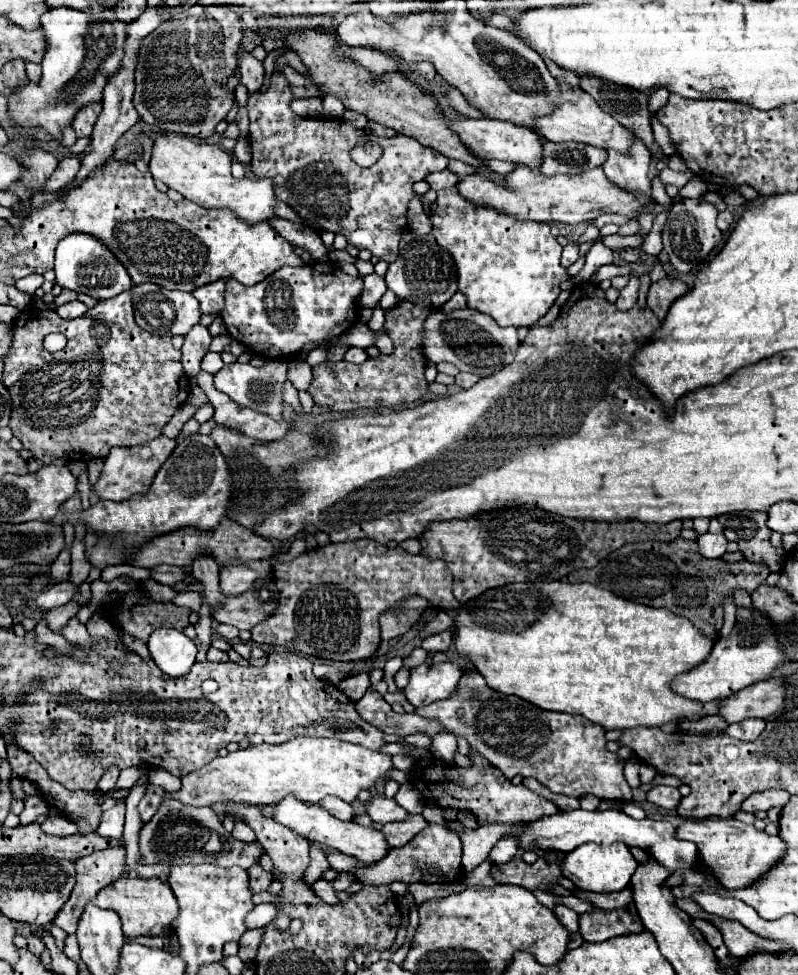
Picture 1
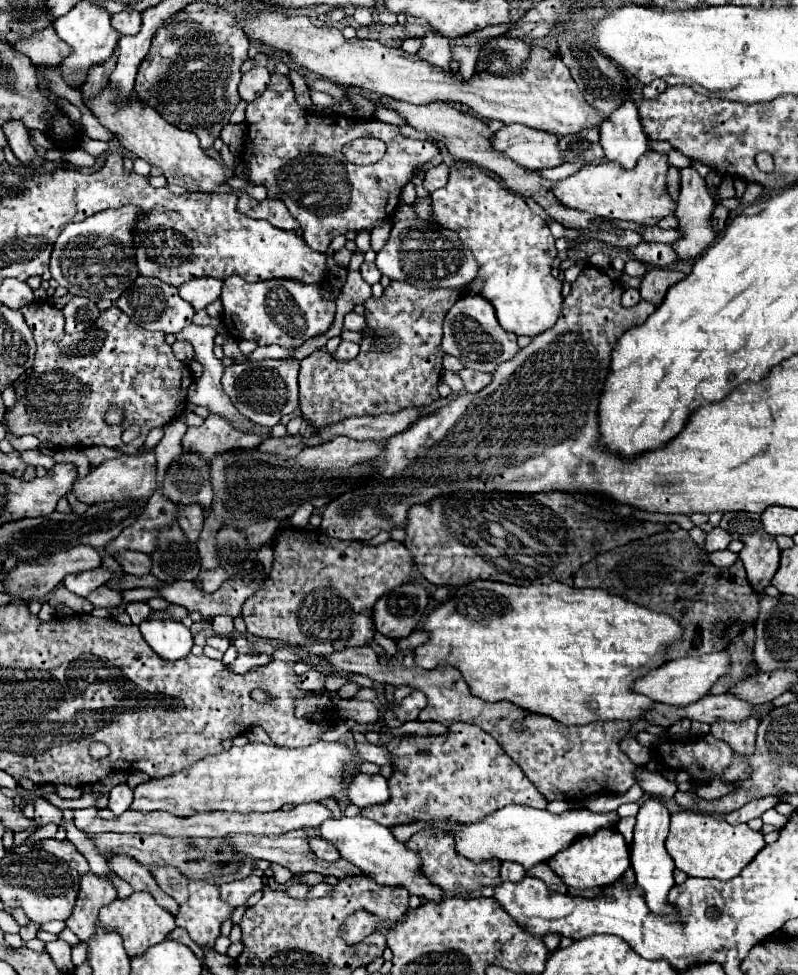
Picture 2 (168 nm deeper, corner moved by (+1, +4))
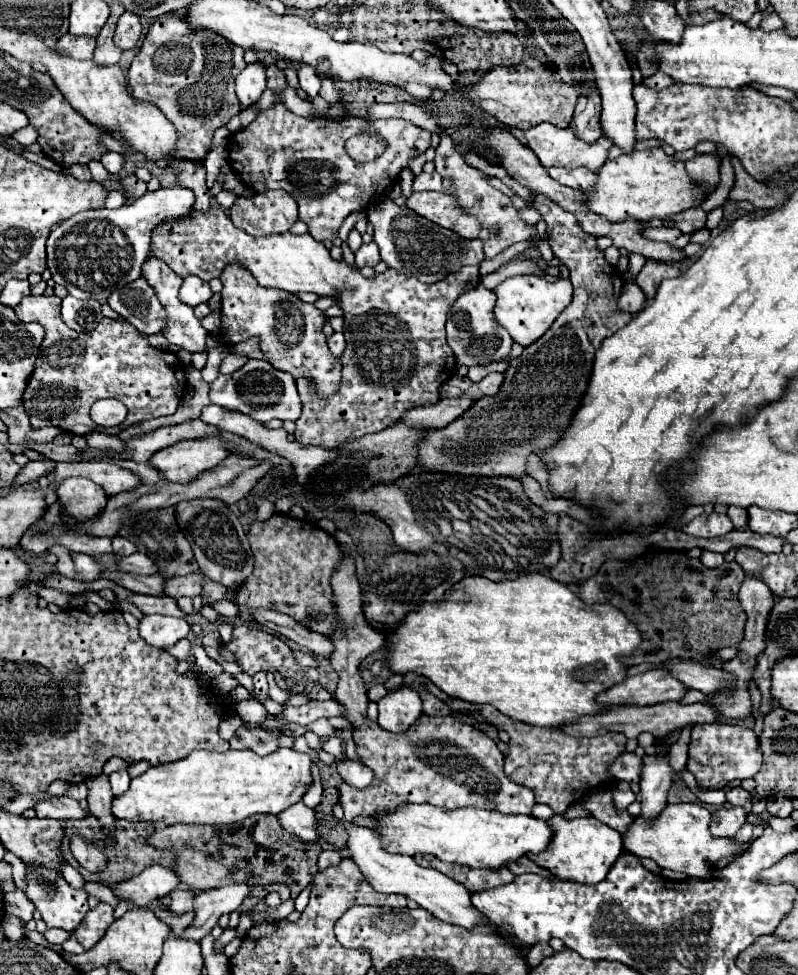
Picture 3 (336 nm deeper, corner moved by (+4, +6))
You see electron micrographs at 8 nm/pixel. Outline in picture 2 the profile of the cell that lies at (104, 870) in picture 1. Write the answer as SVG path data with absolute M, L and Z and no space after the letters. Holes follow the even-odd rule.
M93 872L81 878L79 900L75 904L75 912L67 920L67 928L71 928L81 942L87 942L95 936L97 914L103 906L111 904L117 898L117 892L109 880L95 876Z

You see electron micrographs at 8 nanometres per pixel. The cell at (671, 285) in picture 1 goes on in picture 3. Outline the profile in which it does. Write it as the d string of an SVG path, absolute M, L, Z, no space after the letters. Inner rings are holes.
M648 260L644 264L644 268L640 270L640 274L636 276L636 284L642 288L642 292L646 294L648 300L652 300L656 296L656 290L660 286L660 282L664 278L676 278L680 276L680 270L672 264L666 262L656 262L656 260Z

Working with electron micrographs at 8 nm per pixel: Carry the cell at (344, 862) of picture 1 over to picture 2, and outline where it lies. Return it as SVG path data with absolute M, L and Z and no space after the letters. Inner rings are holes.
M313 834L313 836L309 836L307 842L311 844L311 850L313 850L315 856L319 856L319 858L323 858L323 860L337 860L337 858L339 858L337 848L335 848L329 840Z

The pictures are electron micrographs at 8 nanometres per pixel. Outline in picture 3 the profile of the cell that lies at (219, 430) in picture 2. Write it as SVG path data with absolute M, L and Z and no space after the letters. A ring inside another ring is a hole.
M220 434L180 440L150 458L150 466L160 470L168 480L178 484L192 482L198 474L216 468L230 454L228 442Z

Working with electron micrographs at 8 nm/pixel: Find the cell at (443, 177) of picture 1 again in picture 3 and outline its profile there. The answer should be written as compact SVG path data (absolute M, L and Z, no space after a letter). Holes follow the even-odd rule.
M422 172L420 176L414 178L412 190L414 190L414 192L424 192L424 190L442 190L442 176L440 176L438 172L432 172L432 174Z

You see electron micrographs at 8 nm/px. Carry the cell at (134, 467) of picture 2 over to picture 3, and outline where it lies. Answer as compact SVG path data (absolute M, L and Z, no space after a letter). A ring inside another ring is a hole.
M66 478L58 486L58 500L64 512L78 522L82 518L94 518L106 506L106 494L102 486L96 486L88 478Z

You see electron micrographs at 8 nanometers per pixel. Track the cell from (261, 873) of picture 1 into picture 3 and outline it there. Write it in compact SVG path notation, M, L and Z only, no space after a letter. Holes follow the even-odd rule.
M232 884L232 886L222 886L220 890L206 890L196 894L196 900L194 900L196 918L186 928L182 938L198 942L206 934L210 934L210 930L218 924L218 918L226 912L228 914L234 912L242 904L242 900L250 894L250 890L252 890L250 886Z

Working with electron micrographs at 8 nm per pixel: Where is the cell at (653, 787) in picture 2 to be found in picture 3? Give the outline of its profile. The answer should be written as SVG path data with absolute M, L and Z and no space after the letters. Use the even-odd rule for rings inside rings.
M622 752L614 764L610 766L610 772L616 780L626 780L626 782L640 782L642 776L642 758L636 756L634 752Z

